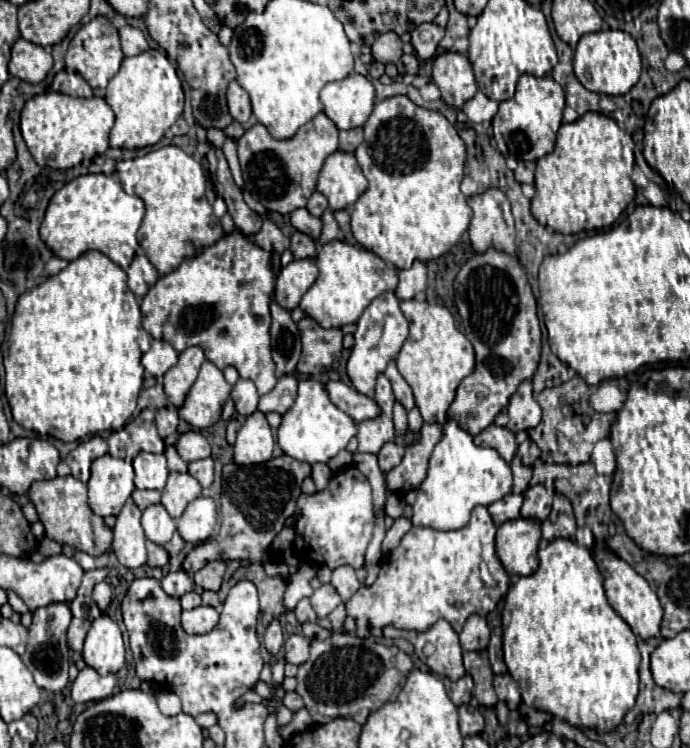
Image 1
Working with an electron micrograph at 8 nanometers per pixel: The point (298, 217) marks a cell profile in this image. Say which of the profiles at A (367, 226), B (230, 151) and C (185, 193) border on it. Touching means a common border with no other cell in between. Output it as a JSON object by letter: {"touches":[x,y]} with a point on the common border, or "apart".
{"A":"apart","B":"apart","C":"apart"}

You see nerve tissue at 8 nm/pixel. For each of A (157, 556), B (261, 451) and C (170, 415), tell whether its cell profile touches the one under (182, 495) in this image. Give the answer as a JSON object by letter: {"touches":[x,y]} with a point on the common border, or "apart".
{"A":"apart","B":"apart","C":"apart"}

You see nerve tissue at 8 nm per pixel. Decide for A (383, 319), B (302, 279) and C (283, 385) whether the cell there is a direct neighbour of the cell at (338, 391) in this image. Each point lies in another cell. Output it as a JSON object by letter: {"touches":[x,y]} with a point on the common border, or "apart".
{"A":{"touches":[358,391]},"B":"apart","C":"apart"}

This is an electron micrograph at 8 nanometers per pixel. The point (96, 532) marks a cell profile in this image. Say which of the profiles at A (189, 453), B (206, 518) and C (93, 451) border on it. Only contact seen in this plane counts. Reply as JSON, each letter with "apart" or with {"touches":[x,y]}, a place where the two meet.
{"A":"apart","B":"apart","C":{"touches":[78,479]}}

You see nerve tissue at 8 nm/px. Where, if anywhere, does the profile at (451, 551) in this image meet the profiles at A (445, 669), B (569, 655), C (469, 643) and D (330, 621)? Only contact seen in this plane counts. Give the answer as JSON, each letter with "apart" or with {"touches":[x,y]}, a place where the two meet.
{"A":{"touches":[426,629]},"B":{"touches":[508,589]},"C":{"touches":[468,617]},"D":{"touches":[345,609]}}

